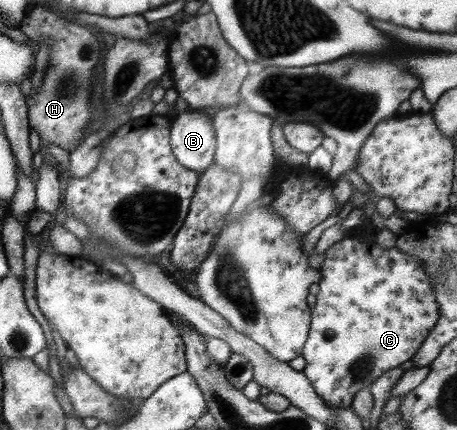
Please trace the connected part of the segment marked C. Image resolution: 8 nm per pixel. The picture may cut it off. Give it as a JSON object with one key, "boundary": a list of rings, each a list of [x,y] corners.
{"boundary":[[[350,237],[337,241],[330,246],[325,252],[325,259],[320,271],[322,271],[322,280],[318,283],[318,295],[312,298],[311,303],[311,325],[309,328],[308,338],[305,341],[302,357],[305,359],[306,365],[303,369],[304,374],[310,380],[310,384],[314,387],[316,394],[322,401],[326,401],[327,405],[336,408],[350,407],[355,394],[364,388],[369,389],[369,385],[374,382],[376,377],[382,373],[400,366],[400,364],[411,360],[414,352],[418,350],[422,340],[424,340],[432,327],[438,320],[438,306],[434,302],[429,278],[423,271],[423,266],[415,259],[398,251],[396,247],[389,249],[381,249],[376,247],[375,239],[352,239]]]}

